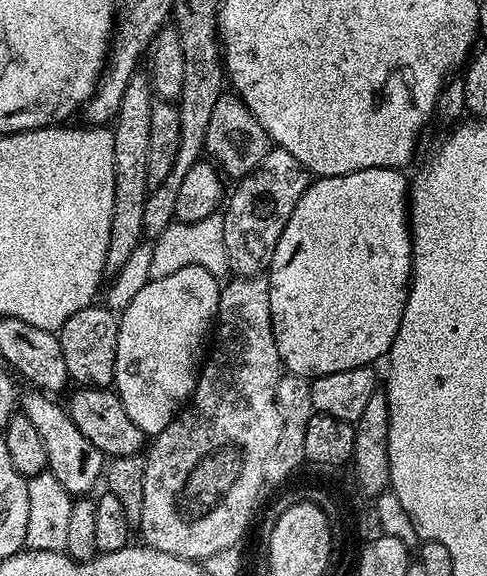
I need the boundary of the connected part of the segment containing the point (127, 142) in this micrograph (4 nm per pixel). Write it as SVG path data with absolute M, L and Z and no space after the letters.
M141 72L134 73L133 79L123 91L123 100L111 129L115 140L115 208L111 216L111 240L107 244L105 273L112 276L127 264L131 252L143 240L143 210L145 198L151 187L147 184L147 136L151 132L151 112L155 105L155 95L148 77Z

